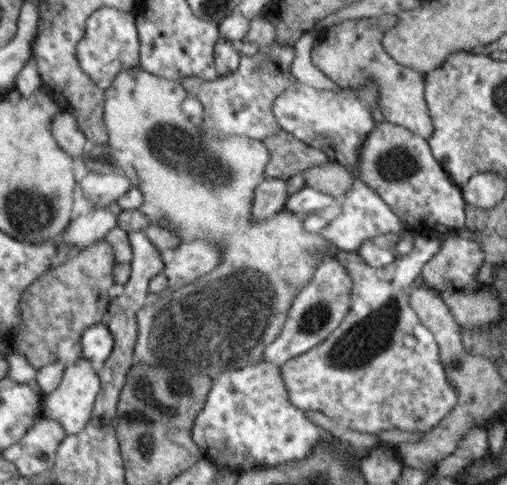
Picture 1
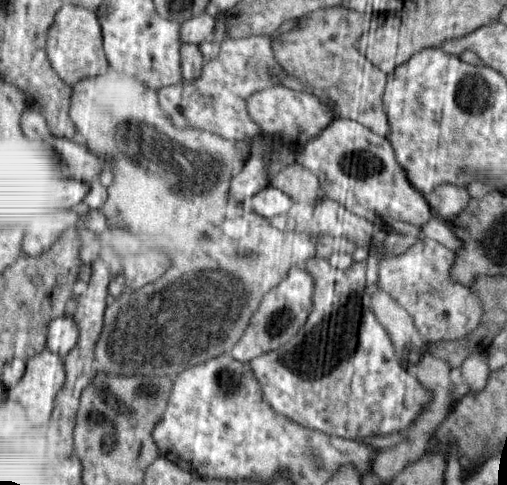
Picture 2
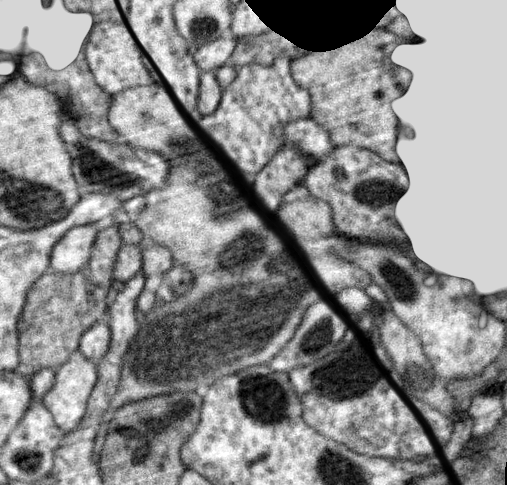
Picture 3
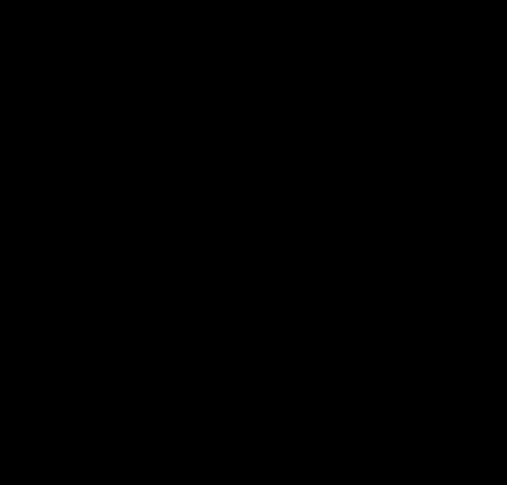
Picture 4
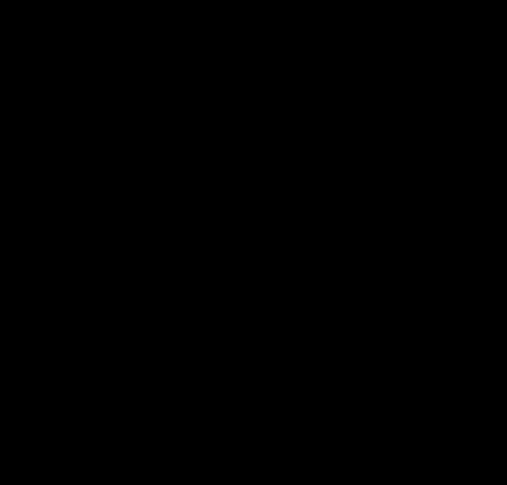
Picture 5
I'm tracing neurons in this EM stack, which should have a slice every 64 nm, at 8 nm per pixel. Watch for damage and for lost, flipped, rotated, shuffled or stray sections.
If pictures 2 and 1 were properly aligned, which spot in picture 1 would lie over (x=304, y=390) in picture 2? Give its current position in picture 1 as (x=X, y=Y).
(x=341, y=390)

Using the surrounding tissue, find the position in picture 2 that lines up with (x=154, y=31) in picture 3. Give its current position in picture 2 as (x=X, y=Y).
(x=126, y=11)

